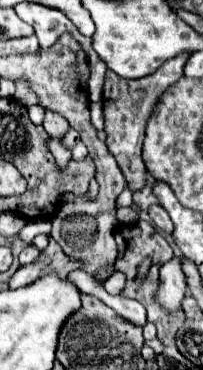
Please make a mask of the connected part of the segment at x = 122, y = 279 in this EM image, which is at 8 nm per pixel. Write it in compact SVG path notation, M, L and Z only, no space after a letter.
M114 271L114 273L104 281L104 289L106 289L110 295L118 295L118 293L124 289L124 283L126 283L126 275L120 273L120 271Z

